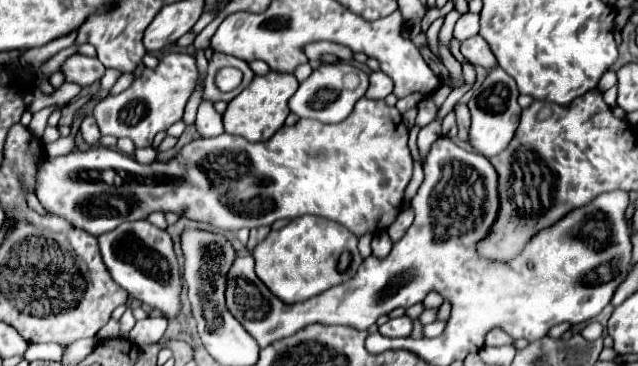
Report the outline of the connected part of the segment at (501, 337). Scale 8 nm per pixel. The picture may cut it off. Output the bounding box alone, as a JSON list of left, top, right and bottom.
[485,328,515,344]

